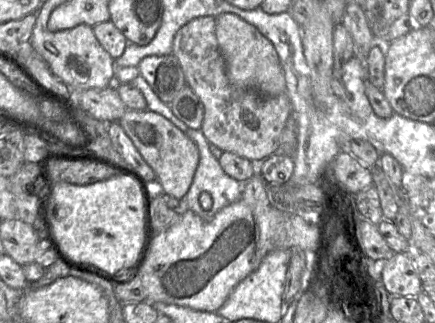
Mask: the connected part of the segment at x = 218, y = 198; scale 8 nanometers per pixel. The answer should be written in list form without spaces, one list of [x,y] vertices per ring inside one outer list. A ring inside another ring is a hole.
[[[188,128],[186,135],[195,142],[199,150],[199,163],[188,192],[184,196],[187,208],[204,220],[211,220],[223,207],[236,202],[242,196],[243,182],[225,173],[219,160],[209,149],[209,142],[201,129]],[[202,192],[208,192],[213,199],[210,210],[204,210],[199,202]]]

